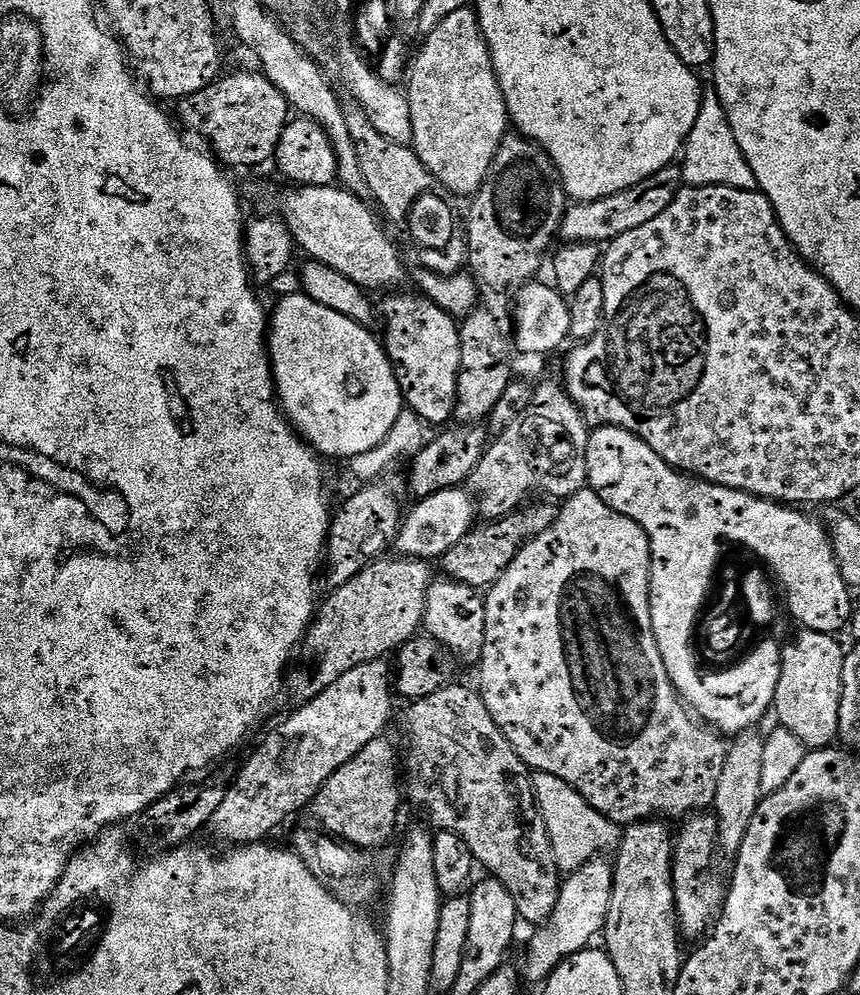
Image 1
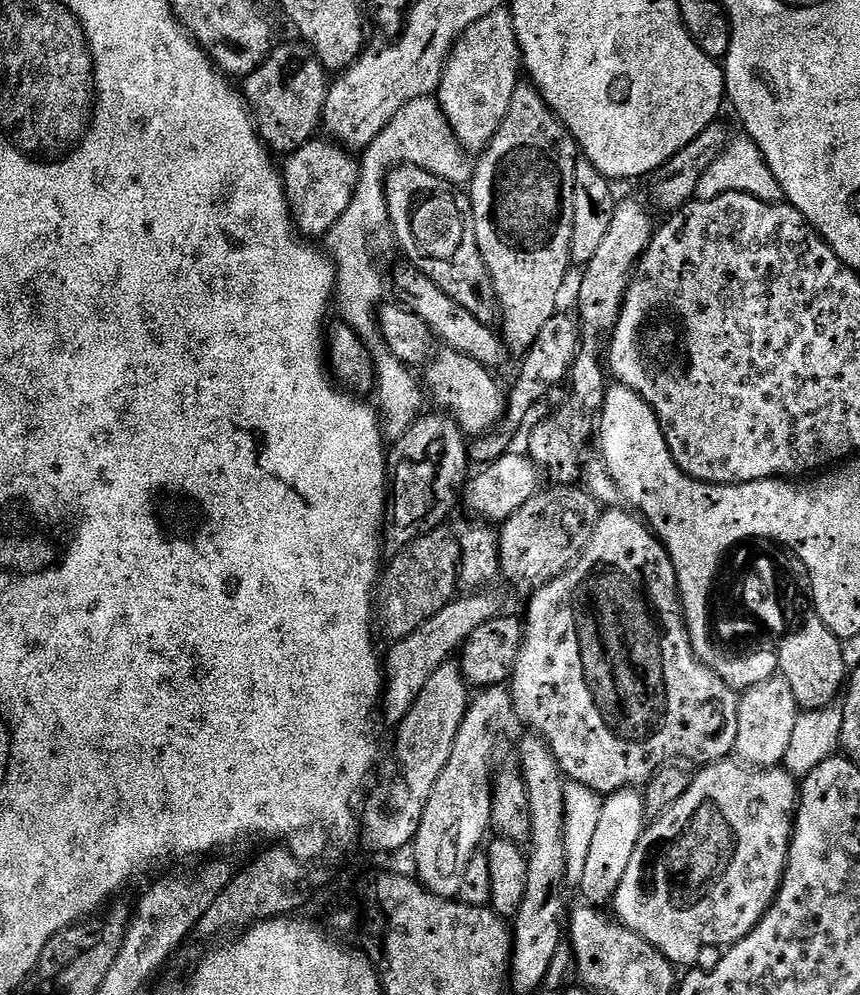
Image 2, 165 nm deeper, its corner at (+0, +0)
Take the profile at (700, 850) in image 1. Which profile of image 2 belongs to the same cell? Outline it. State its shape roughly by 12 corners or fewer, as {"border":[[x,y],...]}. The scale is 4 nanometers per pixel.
{"border":[[710,764],[637,837],[615,919],[673,965],[752,932],[798,803]]}

